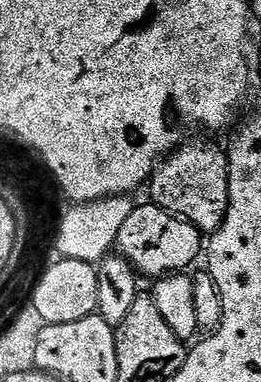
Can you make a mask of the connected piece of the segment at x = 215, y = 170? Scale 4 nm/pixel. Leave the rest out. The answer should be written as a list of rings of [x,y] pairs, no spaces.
[[[187,140],[170,154],[150,176],[149,200],[174,217],[183,217],[203,233],[213,235],[228,215],[228,171],[230,158],[227,150],[214,141]]]

